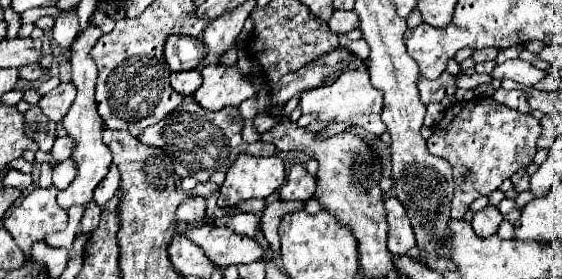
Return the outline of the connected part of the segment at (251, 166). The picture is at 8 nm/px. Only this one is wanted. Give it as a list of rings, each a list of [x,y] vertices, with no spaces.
[[[248,153],[238,155],[236,163],[228,169],[226,179],[220,187],[218,207],[230,209],[244,199],[272,195],[286,179],[284,163],[278,155],[254,157]]]

